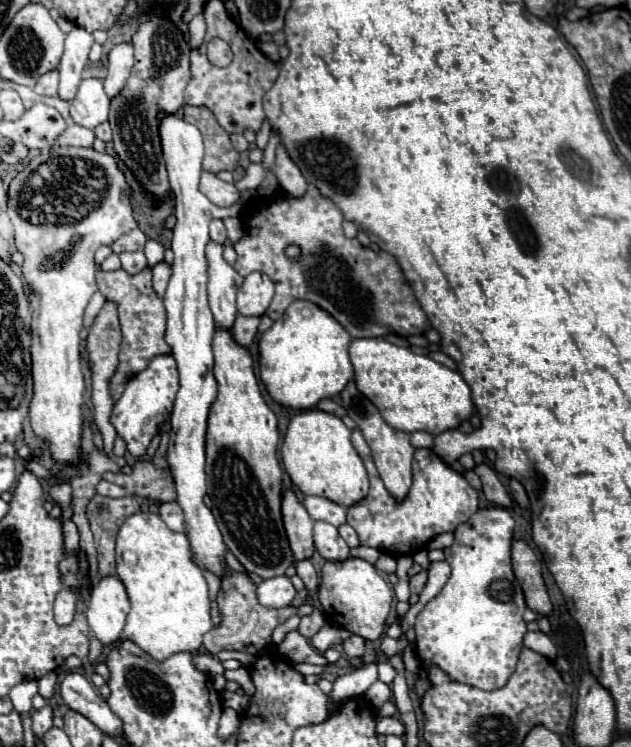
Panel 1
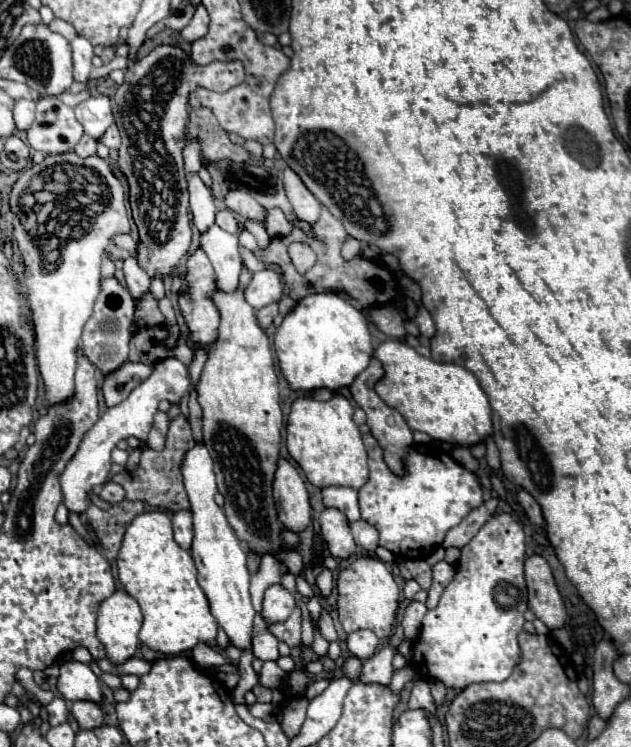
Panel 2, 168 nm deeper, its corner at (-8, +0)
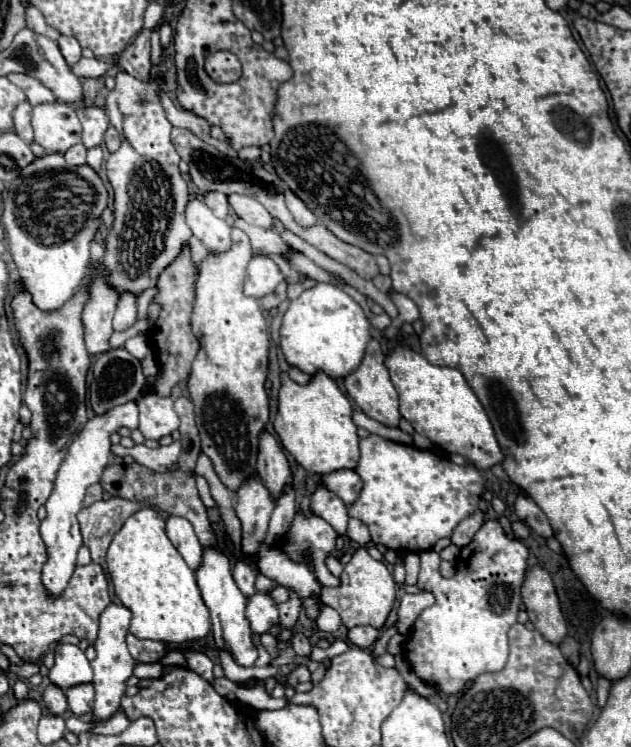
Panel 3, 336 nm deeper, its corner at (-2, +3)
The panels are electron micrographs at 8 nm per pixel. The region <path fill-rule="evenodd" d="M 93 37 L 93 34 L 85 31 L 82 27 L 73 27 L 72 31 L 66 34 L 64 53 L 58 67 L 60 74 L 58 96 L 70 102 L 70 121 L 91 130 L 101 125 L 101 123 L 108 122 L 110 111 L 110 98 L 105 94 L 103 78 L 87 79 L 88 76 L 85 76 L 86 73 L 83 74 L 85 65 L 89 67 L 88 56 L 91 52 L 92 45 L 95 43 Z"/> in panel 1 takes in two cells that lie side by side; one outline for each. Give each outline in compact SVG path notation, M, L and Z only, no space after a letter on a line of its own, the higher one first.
M79 26L73 27L72 31L66 34L64 53L58 67L60 74L58 96L67 102L74 99L86 75L83 71L85 65L89 67L88 56L95 43L93 37L93 34Z
M88 76L83 77L74 99L70 102L70 121L93 130L101 123L108 122L110 98L105 94L103 78L87 78Z

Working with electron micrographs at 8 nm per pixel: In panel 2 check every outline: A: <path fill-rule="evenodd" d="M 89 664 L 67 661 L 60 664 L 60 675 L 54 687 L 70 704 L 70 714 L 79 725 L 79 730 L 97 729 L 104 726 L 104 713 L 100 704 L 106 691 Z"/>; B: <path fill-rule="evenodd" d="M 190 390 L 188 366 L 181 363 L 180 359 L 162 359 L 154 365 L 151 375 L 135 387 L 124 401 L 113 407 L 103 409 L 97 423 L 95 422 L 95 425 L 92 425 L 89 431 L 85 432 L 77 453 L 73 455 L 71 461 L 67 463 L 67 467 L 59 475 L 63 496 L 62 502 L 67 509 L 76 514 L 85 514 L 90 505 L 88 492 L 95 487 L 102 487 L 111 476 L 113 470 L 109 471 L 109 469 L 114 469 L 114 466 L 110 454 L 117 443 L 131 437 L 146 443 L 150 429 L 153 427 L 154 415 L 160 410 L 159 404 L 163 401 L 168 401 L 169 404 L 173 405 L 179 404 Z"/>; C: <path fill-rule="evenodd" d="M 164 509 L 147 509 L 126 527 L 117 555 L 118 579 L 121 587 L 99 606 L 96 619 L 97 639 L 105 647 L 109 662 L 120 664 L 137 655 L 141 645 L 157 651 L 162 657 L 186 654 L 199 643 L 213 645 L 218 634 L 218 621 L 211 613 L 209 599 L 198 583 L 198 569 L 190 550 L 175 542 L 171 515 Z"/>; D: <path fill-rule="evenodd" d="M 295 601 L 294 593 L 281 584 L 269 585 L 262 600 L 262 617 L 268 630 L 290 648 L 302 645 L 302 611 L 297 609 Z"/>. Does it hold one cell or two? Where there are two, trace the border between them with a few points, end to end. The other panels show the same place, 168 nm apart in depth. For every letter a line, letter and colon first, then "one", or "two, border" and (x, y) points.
A: two, border (70, 704), (76, 700), (91, 700), (99, 704)
B: one
C: two, border (121, 586), (140, 608), (142, 622), (137, 637), (141, 644)
D: two, border (297, 610), (282, 621), (266, 622)

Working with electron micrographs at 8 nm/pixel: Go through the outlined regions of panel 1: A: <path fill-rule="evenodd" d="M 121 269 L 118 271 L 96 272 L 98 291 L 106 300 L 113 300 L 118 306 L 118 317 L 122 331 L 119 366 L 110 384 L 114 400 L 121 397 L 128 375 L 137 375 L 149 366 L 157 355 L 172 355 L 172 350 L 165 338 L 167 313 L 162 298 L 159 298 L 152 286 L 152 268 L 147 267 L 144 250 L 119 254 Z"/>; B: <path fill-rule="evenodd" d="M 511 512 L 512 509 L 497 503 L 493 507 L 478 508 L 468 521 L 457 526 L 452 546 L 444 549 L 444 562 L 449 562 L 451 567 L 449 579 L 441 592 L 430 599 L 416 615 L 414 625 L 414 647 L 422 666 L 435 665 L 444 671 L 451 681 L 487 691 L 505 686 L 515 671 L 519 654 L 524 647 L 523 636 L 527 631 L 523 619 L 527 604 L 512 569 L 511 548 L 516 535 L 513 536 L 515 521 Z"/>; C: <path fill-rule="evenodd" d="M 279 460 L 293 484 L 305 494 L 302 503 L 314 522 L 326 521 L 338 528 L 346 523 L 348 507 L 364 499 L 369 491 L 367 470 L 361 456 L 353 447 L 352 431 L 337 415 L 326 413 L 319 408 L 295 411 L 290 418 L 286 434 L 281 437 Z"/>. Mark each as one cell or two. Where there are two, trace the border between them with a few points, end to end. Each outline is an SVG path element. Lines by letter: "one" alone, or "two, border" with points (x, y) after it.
A: two, border (146, 267), (136, 274), (129, 274), (122, 269)
B: one
C: two, border (305, 496), (324, 496), (347, 508)

